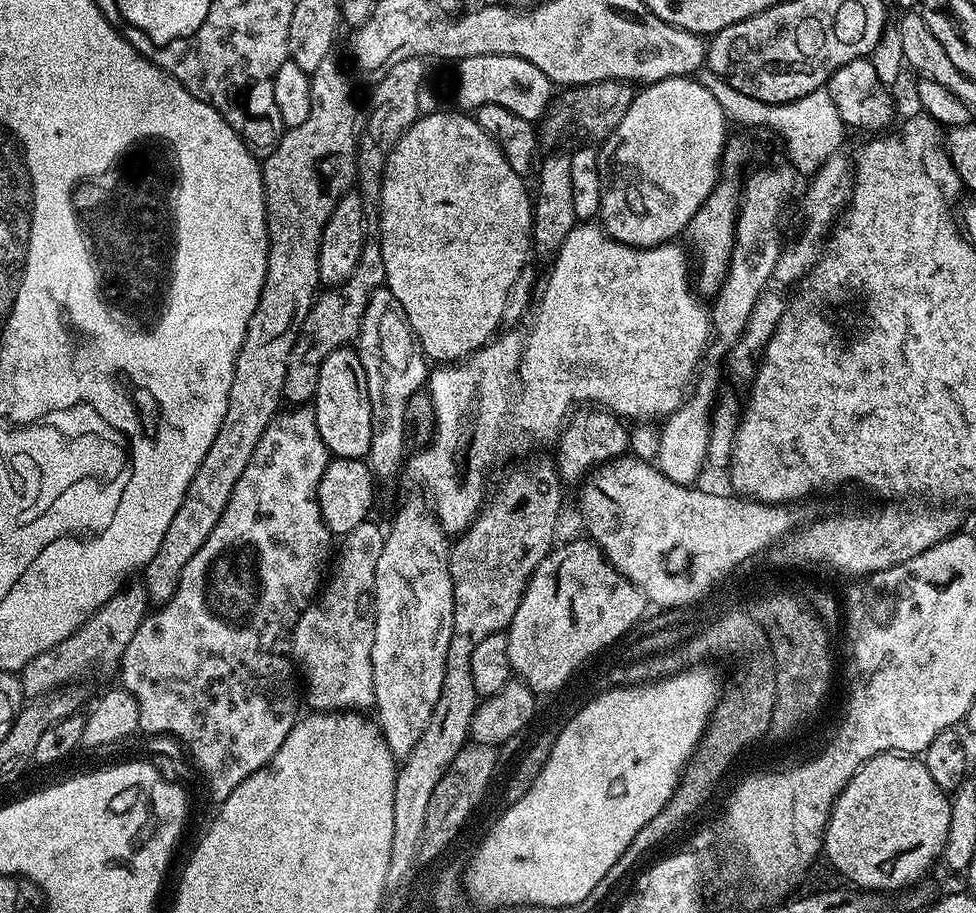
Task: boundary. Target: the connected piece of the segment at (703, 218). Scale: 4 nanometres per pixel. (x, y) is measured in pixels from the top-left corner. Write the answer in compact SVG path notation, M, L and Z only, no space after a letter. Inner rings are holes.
M717 179L716 188L708 195L706 202L702 202L698 214L694 214L694 218L688 223L686 236L692 239L695 271L696 268L700 271L697 276L695 273L694 284L701 293L719 292L720 285L728 276L732 247L736 245L736 213L740 207L740 194L741 189L734 181Z

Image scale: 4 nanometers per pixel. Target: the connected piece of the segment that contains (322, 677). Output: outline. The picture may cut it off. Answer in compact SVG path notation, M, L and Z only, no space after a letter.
M371 519L362 521L358 526L354 526L354 530L350 530L350 534L346 534L339 541L334 552L334 559L330 564L332 577L329 580L327 577L322 591L309 603L308 608L300 615L292 631L290 652L298 665L299 675L303 679L304 676L308 679L306 704L307 707L309 704L309 709L317 712L368 710L376 703L374 666L372 665L374 626L376 625L374 593L376 590L378 557L382 554L386 532L383 527L380 529L378 525L372 523Z

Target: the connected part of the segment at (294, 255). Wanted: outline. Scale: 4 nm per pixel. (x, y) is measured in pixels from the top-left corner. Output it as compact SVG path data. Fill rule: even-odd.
M335 55L322 58L320 65L310 73L310 114L306 117L306 122L302 122L302 126L294 126L287 129L282 139L278 142L278 146L267 153L262 160L264 220L268 223L268 265L266 266L266 278L262 286L262 294L258 298L258 306L246 326L246 338L242 342L240 353L236 359L234 382L230 382L230 398L226 406L226 418L222 418L222 426L218 426L218 434L214 434L214 443L210 445L210 450L206 450L206 458L202 458L202 466L198 466L198 471L194 474L194 478L190 478L190 487L186 489L186 498L182 498L182 506L178 506L178 514L174 514L174 519L171 520L169 528L166 529L166 534L162 534L162 543L158 545L158 554L154 554L154 558L150 558L148 565L142 570L142 583L146 591L148 591L149 601L156 606L170 602L170 598L178 590L178 582L182 578L182 570L186 570L186 562L190 562L190 558L194 558L194 554L198 554L198 550L202 550L202 542L206 542L206 538L210 538L210 530L214 530L214 526L218 526L218 518L222 518L222 510L226 510L226 502L230 502L230 494L234 490L234 486L238 486L238 478L242 478L242 470L246 470L246 462L250 462L250 454L254 454L254 446L258 446L258 438L262 438L266 426L270 426L277 419L278 413L281 411L280 404L282 405L282 397L284 395L288 359L292 353L296 335L301 330L302 318L307 316L308 309L312 307L312 302L316 299L318 289L321 287L320 275L318 274L318 250L322 246L322 230L326 230L326 222L330 218L330 214L334 212L334 206L338 206L338 202L346 193L353 191L356 182L356 146L358 143L356 96L352 93L352 84L348 81L348 76L344 73L343 66L336 59Z

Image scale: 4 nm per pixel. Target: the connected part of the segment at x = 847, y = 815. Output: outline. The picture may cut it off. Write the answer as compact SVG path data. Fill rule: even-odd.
M883 752L870 758L846 782L842 794L832 807L828 825L824 831L823 855L849 880L849 885L869 893L885 894L894 888L905 889L919 881L924 871L944 855L950 830L952 801L949 793L930 778L923 759L908 754Z

